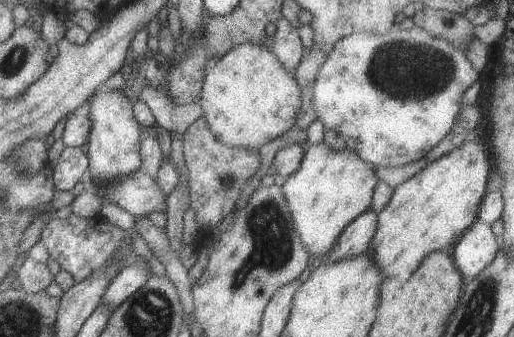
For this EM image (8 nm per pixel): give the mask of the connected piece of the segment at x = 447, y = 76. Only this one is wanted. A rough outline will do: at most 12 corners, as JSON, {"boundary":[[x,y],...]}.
{"boundary":[[417,26],[337,41],[317,118],[377,168],[424,160],[481,74]]}

